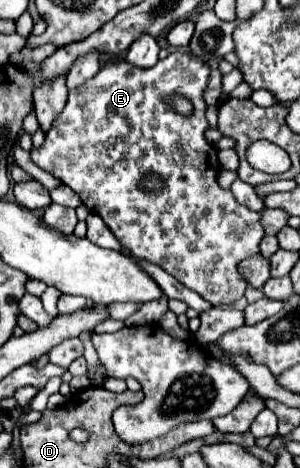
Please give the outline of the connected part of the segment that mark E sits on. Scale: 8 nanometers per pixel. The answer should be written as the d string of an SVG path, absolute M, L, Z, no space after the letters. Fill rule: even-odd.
M181 51L171 53L151 69L139 69L125 61L109 61L93 79L83 83L83 89L77 87L75 91L69 91L63 113L45 135L43 147L31 151L31 159L71 187L89 211L101 215L117 241L133 257L161 267L217 307L231 305L243 297L247 281L239 275L237 265L259 253L259 241L265 231L259 225L259 213L239 205L231 191L223 191L217 185L217 151L203 137L207 119L201 93L209 73L211 69L203 61ZM169 95L187 97L193 103L193 111L189 115L177 113L167 103ZM147 175L161 177L165 187L161 191L143 191L139 183Z

